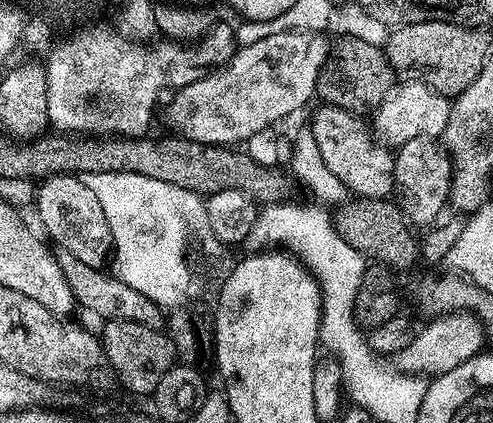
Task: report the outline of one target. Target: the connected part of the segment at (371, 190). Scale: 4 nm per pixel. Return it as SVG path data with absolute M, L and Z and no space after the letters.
M327 105L317 106L317 111L312 115L312 126L310 126L310 132L313 135L314 141L317 143L317 147L319 152L322 155L322 161L325 163L326 167L330 169L330 173L334 175L335 178L342 181L342 185L346 187L349 193L353 196L359 197L361 200L363 199L385 199L387 200L389 196L393 194L394 191L394 155L391 150L373 132L370 130L368 132L368 127L364 124L365 120L363 118L351 115L348 111L343 111L342 109L338 109L337 107L329 107Z

